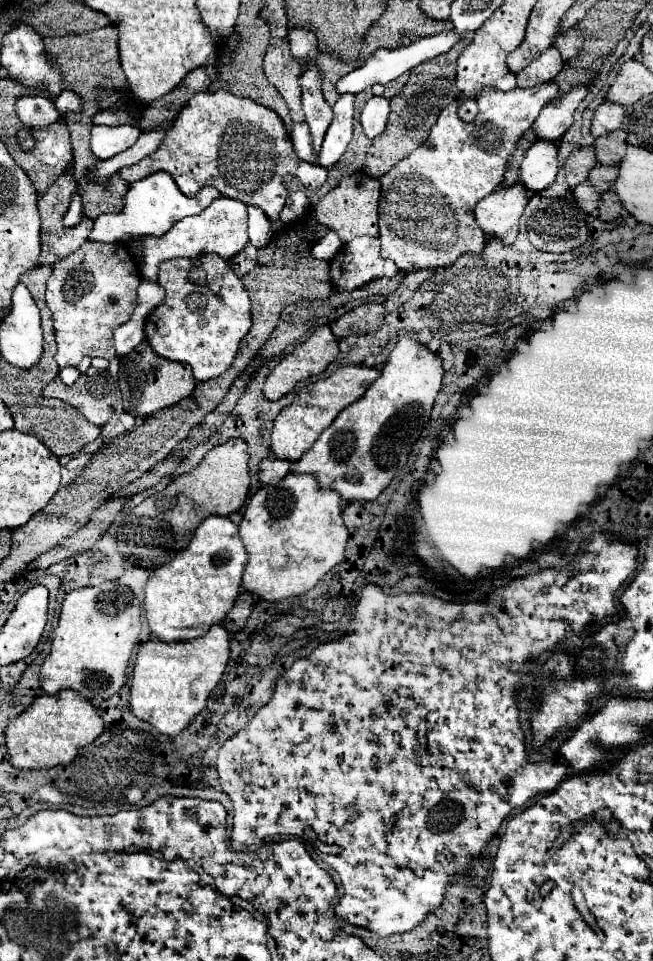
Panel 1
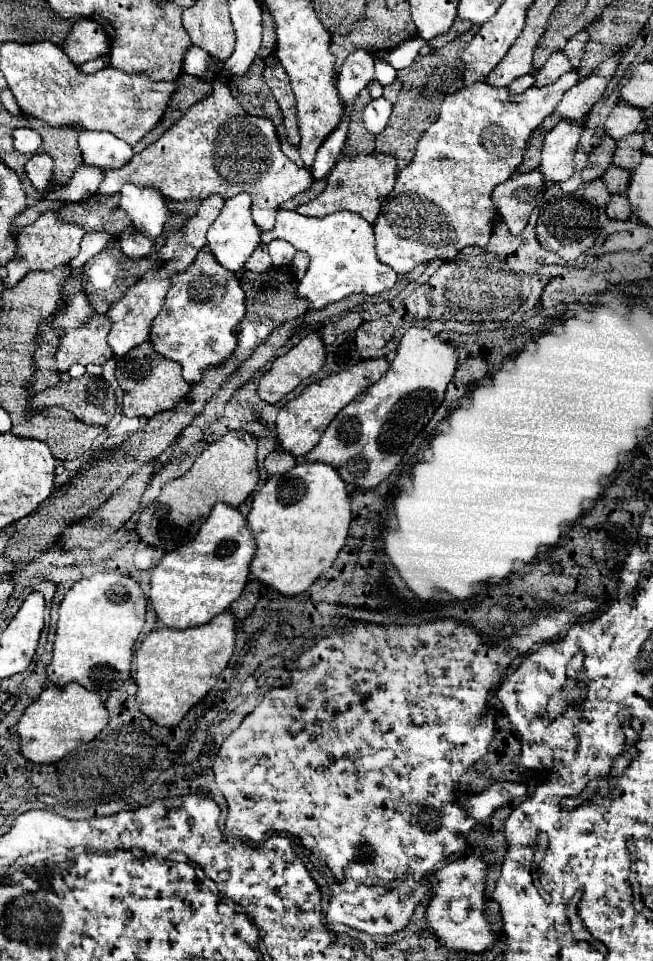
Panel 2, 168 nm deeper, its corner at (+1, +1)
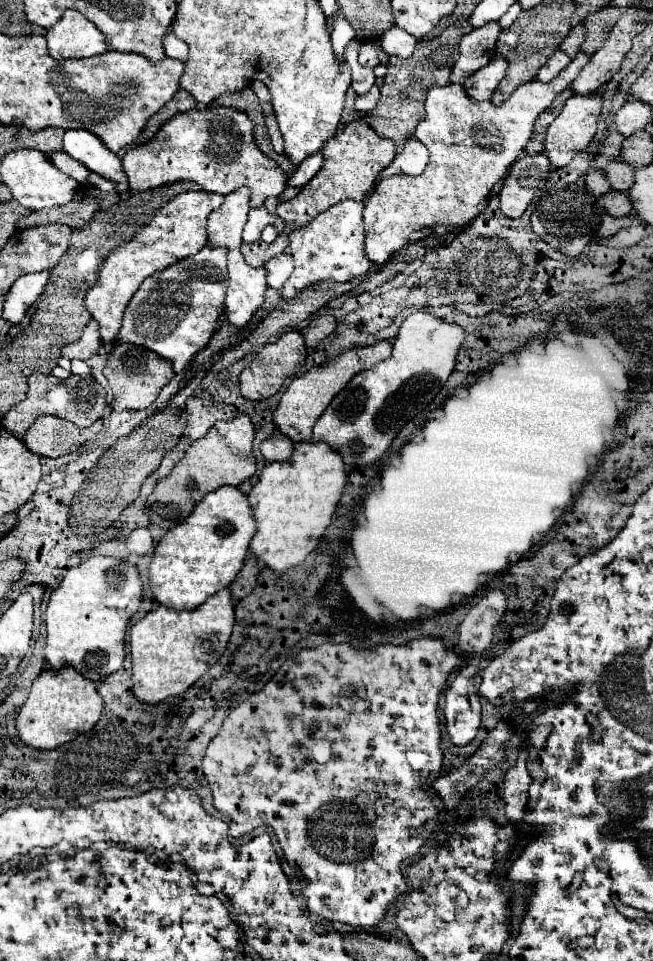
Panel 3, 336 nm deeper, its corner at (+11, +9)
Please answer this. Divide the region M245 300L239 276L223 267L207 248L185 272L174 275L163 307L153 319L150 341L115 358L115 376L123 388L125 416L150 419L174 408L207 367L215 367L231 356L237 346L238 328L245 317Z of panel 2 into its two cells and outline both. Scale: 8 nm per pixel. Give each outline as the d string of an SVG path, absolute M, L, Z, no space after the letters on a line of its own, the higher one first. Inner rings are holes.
M204 249L191 266L174 275L159 314L153 319L150 342L153 349L181 364L182 375L191 385L207 367L216 366L233 354L238 328L245 317L245 294L239 276Z
M150 341L131 349L124 356L116 357L117 383L123 388L125 416L145 416L150 419L164 410L174 408L190 390L183 378L181 364L159 355Z

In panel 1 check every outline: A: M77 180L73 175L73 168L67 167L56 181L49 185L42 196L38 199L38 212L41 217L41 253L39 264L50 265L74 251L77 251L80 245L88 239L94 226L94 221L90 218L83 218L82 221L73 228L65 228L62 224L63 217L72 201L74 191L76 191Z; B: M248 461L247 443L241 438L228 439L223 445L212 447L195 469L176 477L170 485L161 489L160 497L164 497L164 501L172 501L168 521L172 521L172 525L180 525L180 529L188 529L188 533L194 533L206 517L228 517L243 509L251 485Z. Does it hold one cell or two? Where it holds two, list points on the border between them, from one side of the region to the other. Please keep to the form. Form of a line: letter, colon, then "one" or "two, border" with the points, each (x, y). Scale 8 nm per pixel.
A: one
B: one

